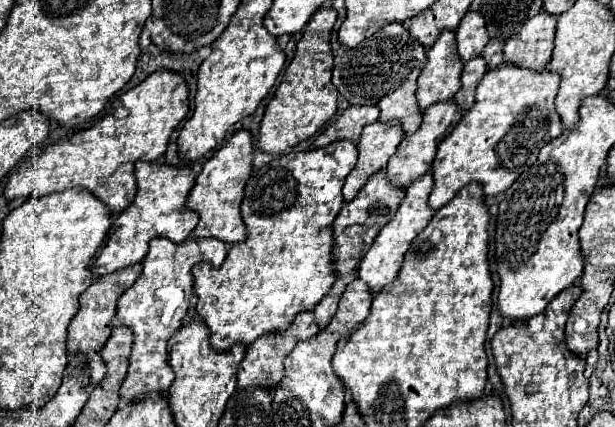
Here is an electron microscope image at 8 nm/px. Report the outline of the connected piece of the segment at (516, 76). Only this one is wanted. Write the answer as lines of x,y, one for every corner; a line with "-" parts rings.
503,63
489,69
477,85
473,107
437,149
433,161
435,185
429,195
429,205
441,209
471,181
479,181
485,195
499,195
511,187
527,167
527,155
529,165
535,163
541,147
563,131
559,113
555,111
559,79
561,75
549,69
531,71
521,69
515,63

